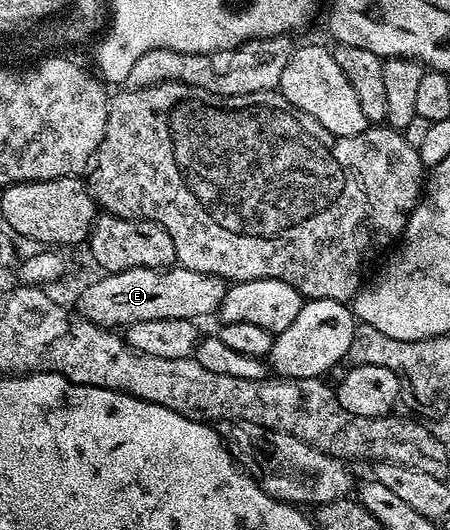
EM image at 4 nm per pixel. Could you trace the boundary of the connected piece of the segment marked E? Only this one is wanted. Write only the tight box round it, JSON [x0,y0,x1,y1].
[77,266,227,329]

